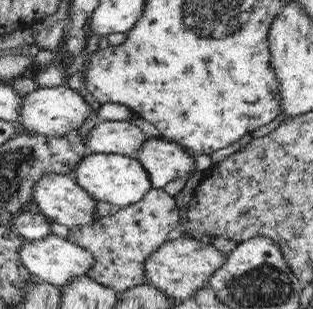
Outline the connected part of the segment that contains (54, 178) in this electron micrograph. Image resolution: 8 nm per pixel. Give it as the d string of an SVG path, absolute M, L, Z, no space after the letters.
M44 174L36 182L34 210L70 228L90 225L101 217L96 199L66 174Z

